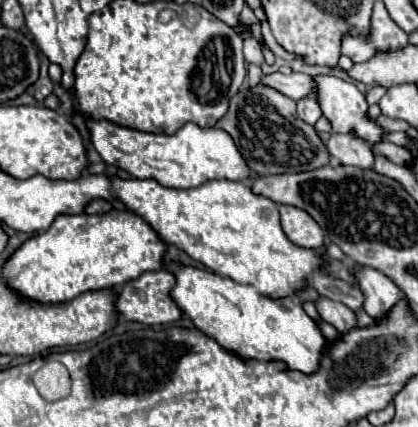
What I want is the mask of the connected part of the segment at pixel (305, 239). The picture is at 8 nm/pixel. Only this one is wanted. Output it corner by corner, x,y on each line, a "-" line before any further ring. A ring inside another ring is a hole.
280,205
282,229
294,245
320,249
324,245
324,231
322,227
304,211
292,205

